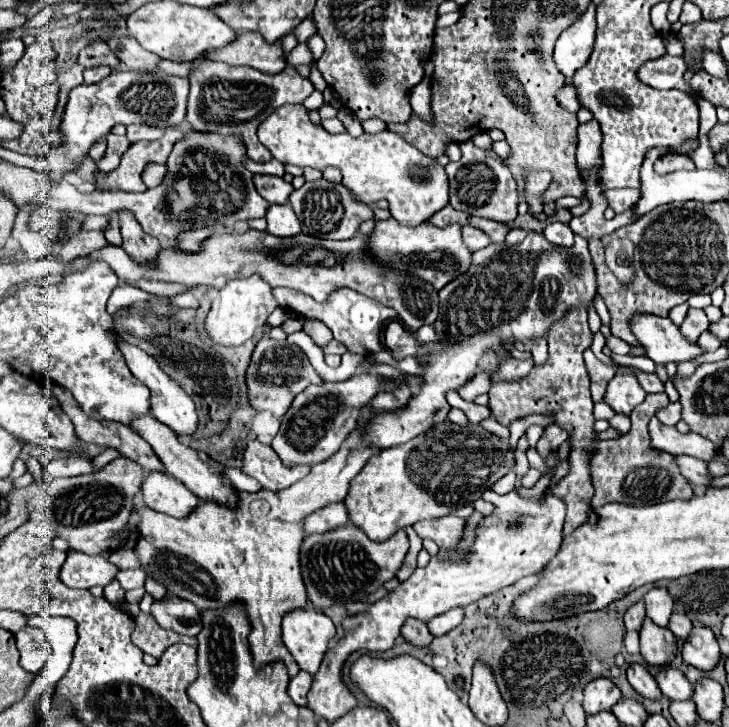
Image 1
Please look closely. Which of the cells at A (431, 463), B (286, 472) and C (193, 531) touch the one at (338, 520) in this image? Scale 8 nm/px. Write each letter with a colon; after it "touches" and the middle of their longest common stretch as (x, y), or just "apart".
A: touches (346, 511)
B: apart
C: touches (316, 511)

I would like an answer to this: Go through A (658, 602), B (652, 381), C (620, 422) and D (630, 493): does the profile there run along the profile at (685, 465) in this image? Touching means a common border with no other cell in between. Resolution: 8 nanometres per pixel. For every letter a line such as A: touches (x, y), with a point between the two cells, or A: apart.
A: apart
B: apart
C: apart
D: touches (681, 473)

